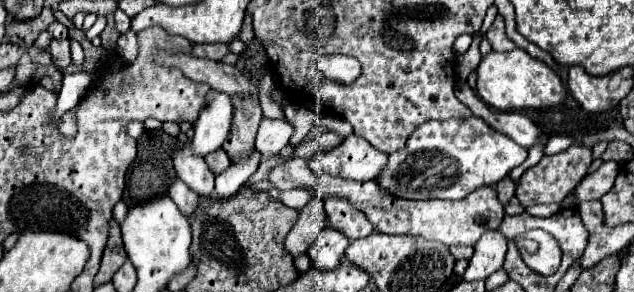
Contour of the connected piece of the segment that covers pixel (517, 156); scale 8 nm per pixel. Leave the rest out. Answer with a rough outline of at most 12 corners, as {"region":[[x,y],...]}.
{"region":[[477,116],[429,120],[375,182],[405,200],[495,186],[527,148]]}

